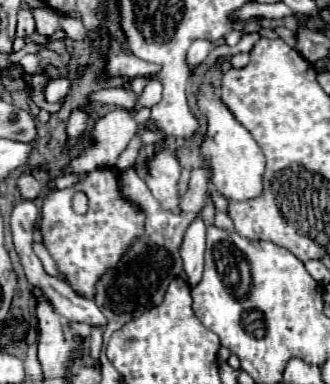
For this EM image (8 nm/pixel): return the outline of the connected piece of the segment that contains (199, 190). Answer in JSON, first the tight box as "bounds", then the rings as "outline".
{"bounds":[94,166,210,342],"outline":[[[206,166],[194,168],[188,192],[182,196],[182,212],[174,214],[174,212],[166,212],[158,204],[158,200],[148,190],[146,182],[138,176],[134,168],[122,172],[122,192],[126,192],[126,196],[130,196],[130,200],[134,200],[134,204],[138,204],[142,212],[146,212],[146,232],[142,240],[134,240],[132,250],[118,264],[118,268],[108,272],[98,282],[94,302],[98,304],[98,308],[102,308],[102,312],[106,312],[108,318],[108,326],[104,330],[104,342],[110,340],[112,332],[122,328],[132,318],[140,316],[140,312],[148,312],[150,308],[162,304],[168,284],[182,272],[182,258],[180,258],[182,236],[190,226],[190,222],[196,216],[200,216],[202,208],[206,206],[208,188],[210,188],[210,170]]]}

